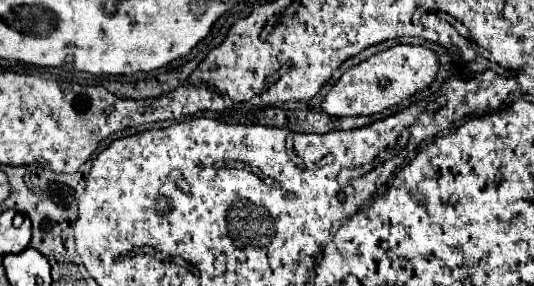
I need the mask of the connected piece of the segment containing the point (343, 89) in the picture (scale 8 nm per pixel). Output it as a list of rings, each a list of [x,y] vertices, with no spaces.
[[[394,46],[352,66],[326,94],[322,108],[330,116],[370,116],[380,114],[406,98],[430,88],[440,70],[438,56],[428,46]]]

